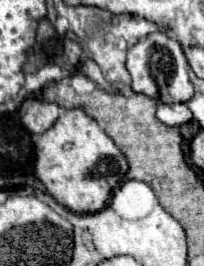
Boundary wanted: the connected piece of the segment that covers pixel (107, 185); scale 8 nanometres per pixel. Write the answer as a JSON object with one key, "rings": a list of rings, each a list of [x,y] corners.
{"rings":[[[81,108],[65,110],[37,142],[37,178],[59,204],[77,214],[103,210],[107,206],[111,190],[123,180],[127,170],[129,166],[125,154]]]}

